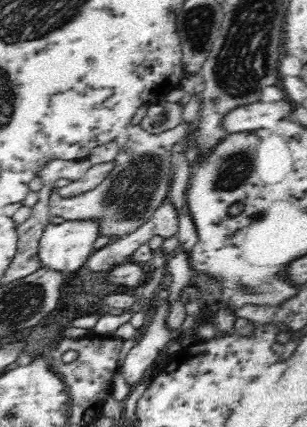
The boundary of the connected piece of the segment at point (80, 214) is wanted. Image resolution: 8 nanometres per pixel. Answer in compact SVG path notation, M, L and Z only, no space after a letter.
M180 122L180 126L158 134L141 130L139 124L128 125L114 140L120 147L120 154L114 161L114 168L103 182L94 190L68 198L60 194L58 188L54 188L49 196L50 215L72 221L102 218L102 236L120 238L134 232L142 223L150 220L154 210L164 202L169 192L174 165L163 162L158 157L164 152L164 148L168 152L170 146L182 142L187 132L185 122Z

